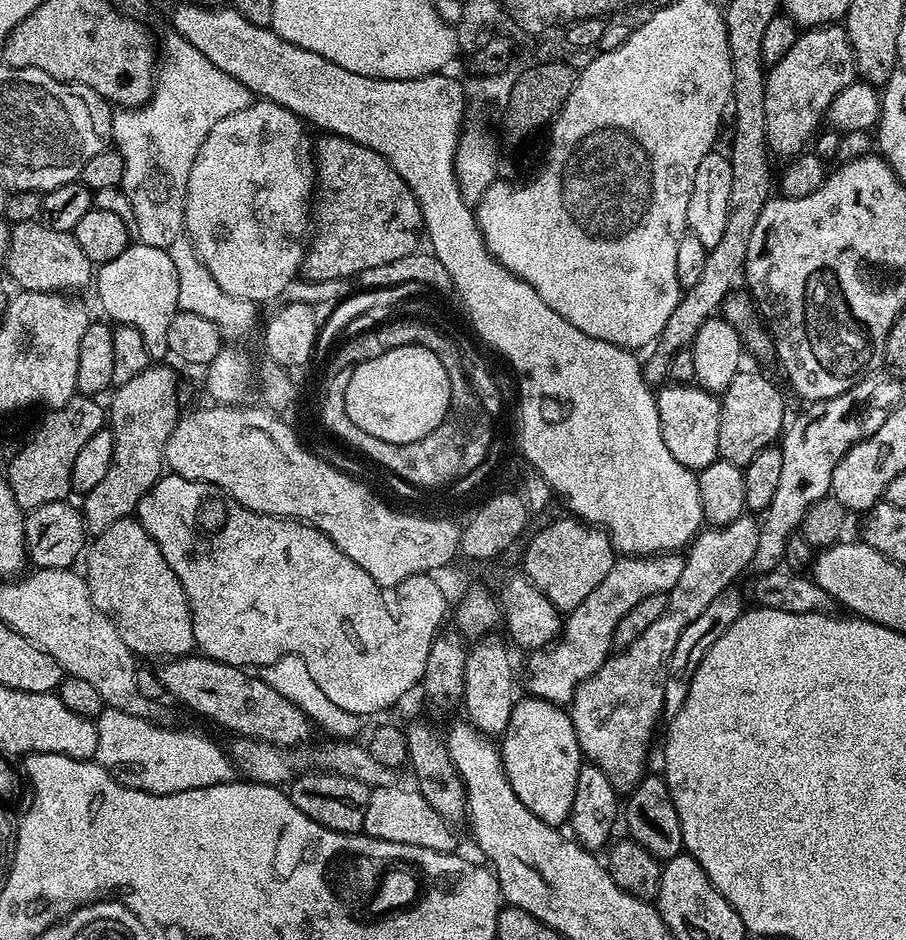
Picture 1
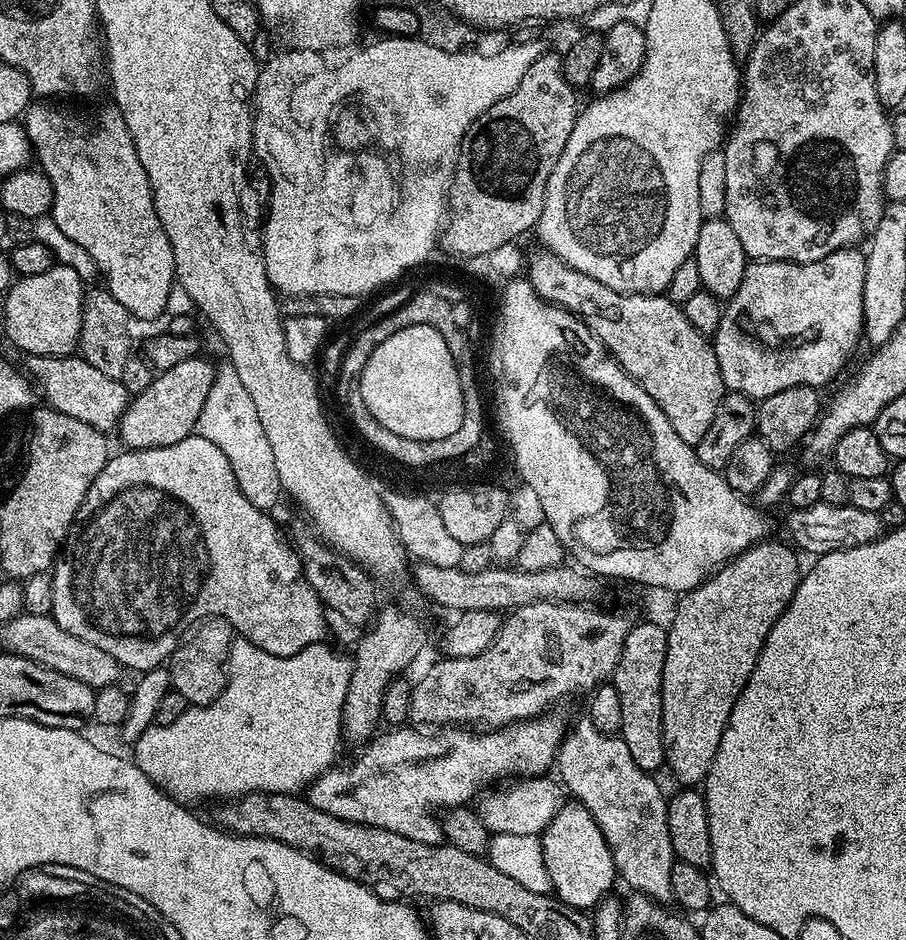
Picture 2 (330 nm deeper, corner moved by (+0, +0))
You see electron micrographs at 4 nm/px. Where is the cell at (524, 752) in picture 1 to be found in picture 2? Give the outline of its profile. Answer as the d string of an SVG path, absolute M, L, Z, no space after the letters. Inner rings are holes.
M565 802L560 805L558 814L545 826L540 836L542 858L550 874L552 892L557 900L572 908L581 910L595 909L596 905L613 891L612 883L617 883L618 873L610 846L598 830L598 822L579 802Z

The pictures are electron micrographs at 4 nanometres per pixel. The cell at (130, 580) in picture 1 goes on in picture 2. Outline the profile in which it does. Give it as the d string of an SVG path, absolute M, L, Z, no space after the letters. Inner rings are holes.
M213 616L203 621L187 637L188 644L175 645L176 652L174 648L167 670L172 675L172 688L182 694L182 698L186 698L189 705L209 704L218 698L218 694L222 694L224 684L228 680L226 665L233 639L234 629L231 622L220 616Z

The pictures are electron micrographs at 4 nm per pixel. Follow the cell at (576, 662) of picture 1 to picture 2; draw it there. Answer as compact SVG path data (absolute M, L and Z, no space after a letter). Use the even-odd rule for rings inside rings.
M543 714L535 719L523 720L520 723L509 724L507 727L499 727L495 730L481 731L481 736L475 736L475 731L469 730L464 726L396 726L391 730L377 735L375 738L367 741L363 745L360 757L353 764L337 763L328 771L316 777L306 789L306 798L310 802L310 806L314 806L318 810L322 810L322 814L334 814L334 818L342 818L346 822L354 822L355 824L365 824L366 826L374 826L382 830L394 830L394 834L402 834L402 838L414 838L414 842L426 842L427 844L443 844L445 843L444 831L440 829L440 822L437 813L432 813L435 808L446 810L450 807L459 807L467 805L470 801L470 794L474 794L478 790L478 786L486 784L498 778L512 776L508 778L527 778L530 776L543 776L555 765L556 755L560 749L560 743L564 740L566 731L566 723L560 716L550 716L551 714Z

